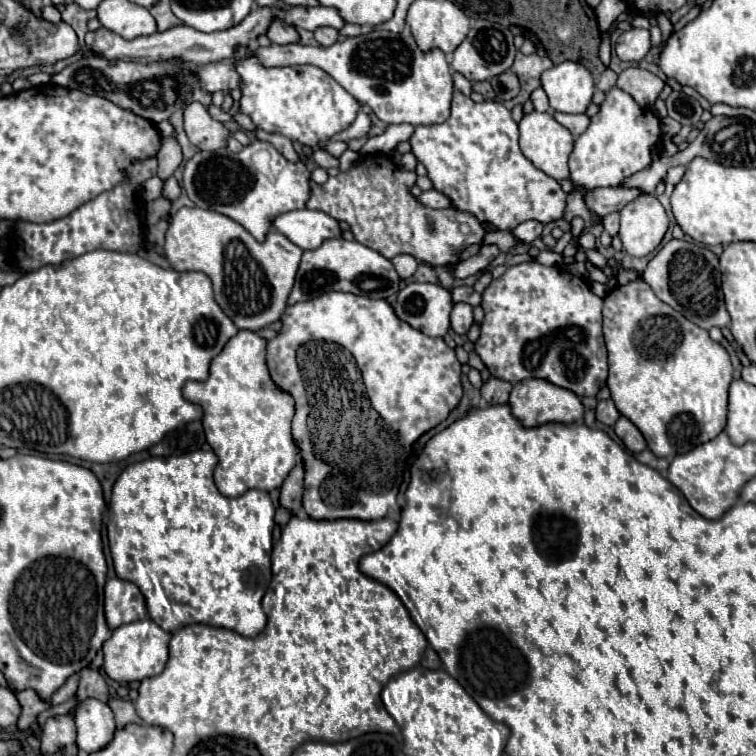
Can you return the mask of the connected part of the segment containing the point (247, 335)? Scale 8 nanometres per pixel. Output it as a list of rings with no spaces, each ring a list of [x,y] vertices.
[[[239,330],[213,358],[213,368],[205,382],[187,382],[183,396],[203,408],[203,428],[207,442],[219,456],[215,484],[223,496],[241,496],[247,490],[271,492],[297,464],[299,448],[291,436],[295,400],[279,390],[271,380],[265,362],[267,340],[257,332]]]

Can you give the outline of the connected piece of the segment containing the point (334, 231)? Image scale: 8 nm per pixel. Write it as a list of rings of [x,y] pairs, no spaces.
[[[291,210],[273,220],[273,228],[303,250],[315,250],[329,238],[339,238],[341,230],[335,218],[319,210]]]

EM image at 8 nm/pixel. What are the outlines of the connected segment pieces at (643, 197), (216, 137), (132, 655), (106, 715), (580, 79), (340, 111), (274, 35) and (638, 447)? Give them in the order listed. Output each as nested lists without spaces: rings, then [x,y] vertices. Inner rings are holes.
[[[639,194],[621,210],[619,238],[631,256],[651,254],[663,240],[669,220],[653,194]]]
[[[191,102],[185,108],[185,132],[199,150],[219,150],[227,146],[231,132],[223,122],[209,116],[207,108],[199,102]]]
[[[151,618],[123,624],[123,626],[115,628],[113,636],[103,644],[103,652],[105,652],[103,670],[109,678],[123,682],[123,684],[135,682],[135,680],[139,682],[149,676],[157,676],[163,672],[165,662],[169,658],[169,654],[167,654],[169,640],[171,640],[171,634],[165,632],[163,628],[159,628]]]
[[[87,698],[77,706],[75,724],[77,746],[89,754],[105,748],[115,734],[115,720],[111,708],[93,698]]]
[[[561,62],[545,70],[541,84],[549,96],[551,108],[567,114],[583,114],[595,92],[591,72],[579,62]]]
[[[249,56],[237,64],[237,72],[241,76],[239,112],[247,114],[257,128],[277,132],[293,142],[315,146],[317,142],[331,140],[351,126],[361,106],[327,72],[311,64],[265,68],[257,64],[257,56]]]
[[[273,20],[273,22],[271,22],[271,26],[269,26],[269,30],[267,30],[267,38],[269,38],[271,42],[275,42],[275,44],[299,42],[297,30],[295,30],[291,24],[283,22],[283,20]]]
[[[621,416],[615,424],[615,434],[623,440],[623,444],[627,446],[627,450],[631,450],[633,454],[643,452],[647,448],[647,442],[643,438],[643,434],[639,432],[639,428],[625,416]]]

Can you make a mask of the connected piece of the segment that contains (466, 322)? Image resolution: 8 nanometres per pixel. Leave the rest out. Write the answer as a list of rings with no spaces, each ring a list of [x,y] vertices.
[[[455,304],[451,310],[451,328],[455,334],[467,334],[467,330],[473,324],[473,308],[469,304]]]

